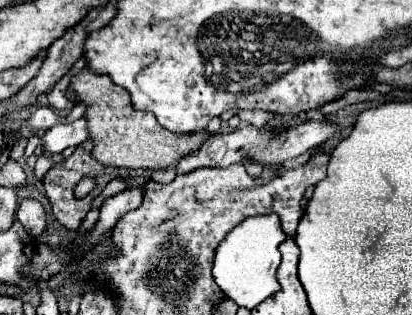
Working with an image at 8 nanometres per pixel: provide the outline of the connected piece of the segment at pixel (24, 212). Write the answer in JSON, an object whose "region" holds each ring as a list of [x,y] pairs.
{"region":[[[25,198],[21,200],[19,208],[17,208],[17,220],[31,232],[31,236],[39,236],[43,232],[43,228],[47,226],[47,216],[45,210],[41,206],[41,202],[37,202],[35,198]]]}

